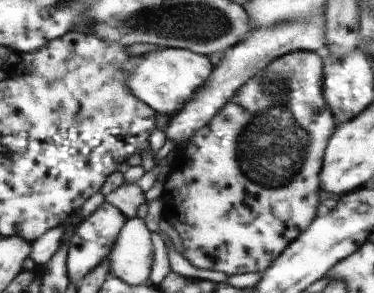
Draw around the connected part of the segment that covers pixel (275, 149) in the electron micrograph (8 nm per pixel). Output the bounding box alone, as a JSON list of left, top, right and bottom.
[161,50,337,276]

